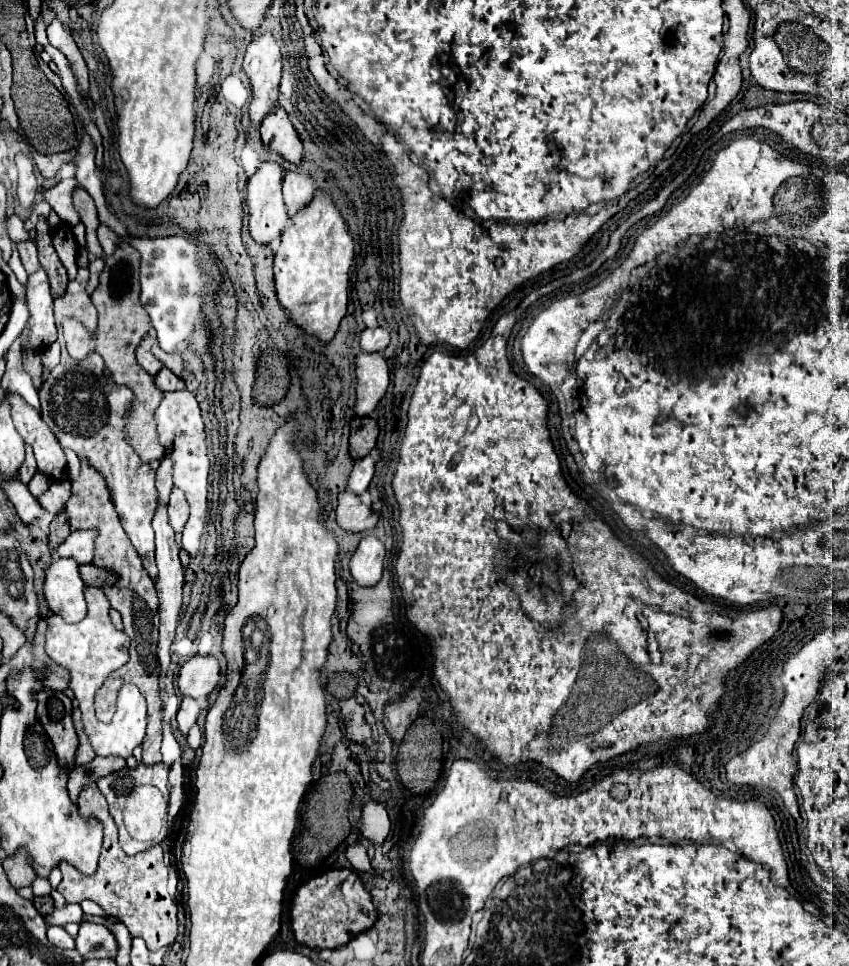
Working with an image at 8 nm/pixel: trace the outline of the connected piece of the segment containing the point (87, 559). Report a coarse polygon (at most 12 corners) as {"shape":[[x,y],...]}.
{"shape":[[95,530],[71,532],[57,548],[63,558],[91,564]]}

